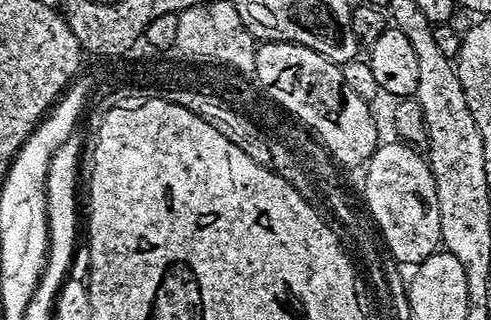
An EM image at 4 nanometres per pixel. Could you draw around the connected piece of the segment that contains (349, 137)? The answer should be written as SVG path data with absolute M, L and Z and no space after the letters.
M271 39L263 45L256 46L256 68L254 78L265 89L267 100L277 101L288 105L288 115L297 117L301 126L314 131L321 145L328 150L333 161L344 165L363 166L370 159L370 155L376 149L376 121L372 118L369 102L363 101L358 95L346 92L344 80L340 74L340 66L330 59L326 59L318 51L314 51L305 45L295 45L293 41L281 41Z

